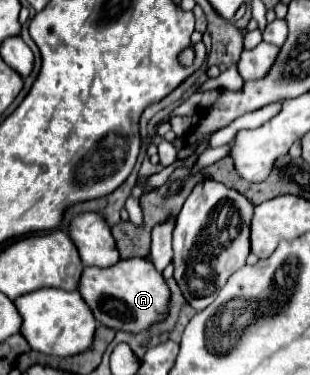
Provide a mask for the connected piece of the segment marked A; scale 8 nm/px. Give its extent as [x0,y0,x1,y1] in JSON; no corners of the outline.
[77,257,169,333]

